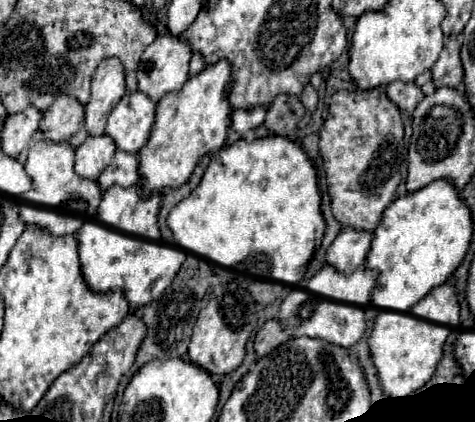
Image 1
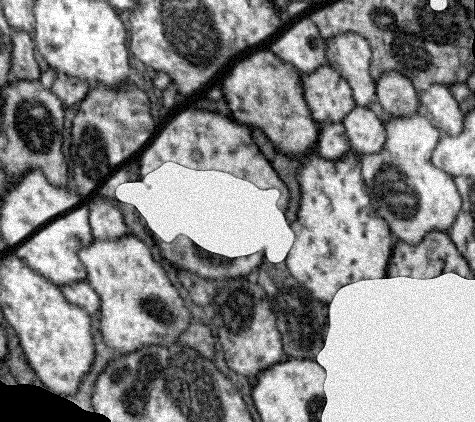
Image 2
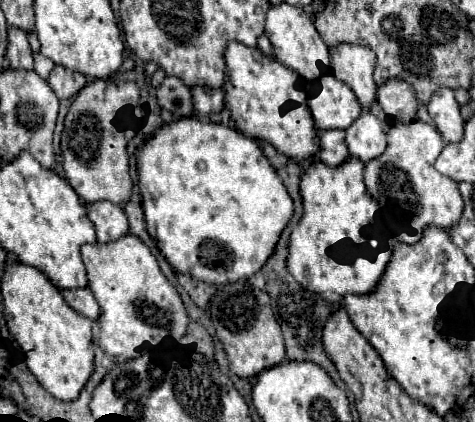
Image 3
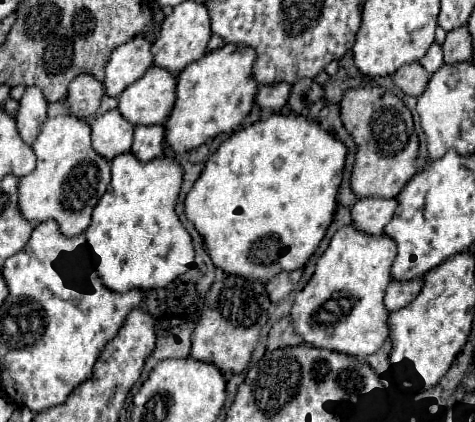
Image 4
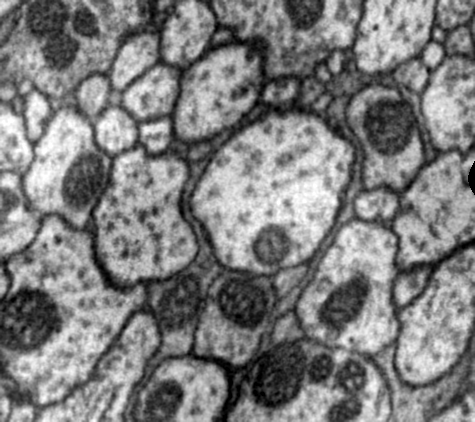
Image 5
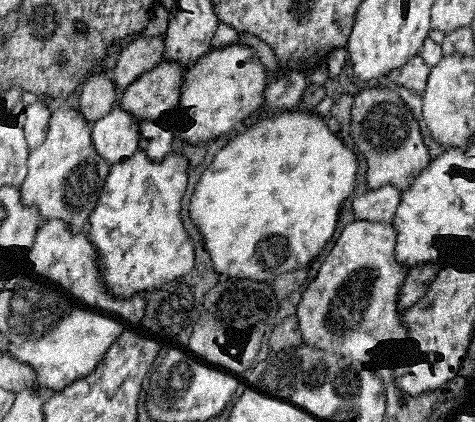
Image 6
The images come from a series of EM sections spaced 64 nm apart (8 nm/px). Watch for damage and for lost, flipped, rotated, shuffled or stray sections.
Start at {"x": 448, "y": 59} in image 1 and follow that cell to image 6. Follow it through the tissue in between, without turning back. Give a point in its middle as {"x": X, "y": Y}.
{"x": 462, "y": 41}

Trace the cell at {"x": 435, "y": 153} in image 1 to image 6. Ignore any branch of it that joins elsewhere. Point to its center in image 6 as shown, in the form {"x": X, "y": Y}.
{"x": 452, "y": 107}

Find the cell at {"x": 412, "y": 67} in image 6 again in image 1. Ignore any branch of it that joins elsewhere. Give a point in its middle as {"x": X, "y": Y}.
{"x": 406, "y": 96}

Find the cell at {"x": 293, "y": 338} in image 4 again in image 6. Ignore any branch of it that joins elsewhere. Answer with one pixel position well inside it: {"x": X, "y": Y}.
{"x": 287, "y": 335}

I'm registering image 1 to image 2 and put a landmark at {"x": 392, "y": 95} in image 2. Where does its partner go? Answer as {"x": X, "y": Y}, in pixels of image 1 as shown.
{"x": 72, "y": 117}

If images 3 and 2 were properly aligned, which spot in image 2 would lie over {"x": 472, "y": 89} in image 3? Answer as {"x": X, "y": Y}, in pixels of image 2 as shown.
{"x": 466, "y": 81}

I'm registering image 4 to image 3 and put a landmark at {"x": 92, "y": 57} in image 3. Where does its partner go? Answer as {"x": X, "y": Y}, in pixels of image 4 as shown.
{"x": 382, "y": 57}

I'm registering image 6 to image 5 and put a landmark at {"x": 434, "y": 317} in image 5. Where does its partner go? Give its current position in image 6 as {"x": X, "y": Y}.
{"x": 429, "y": 326}

